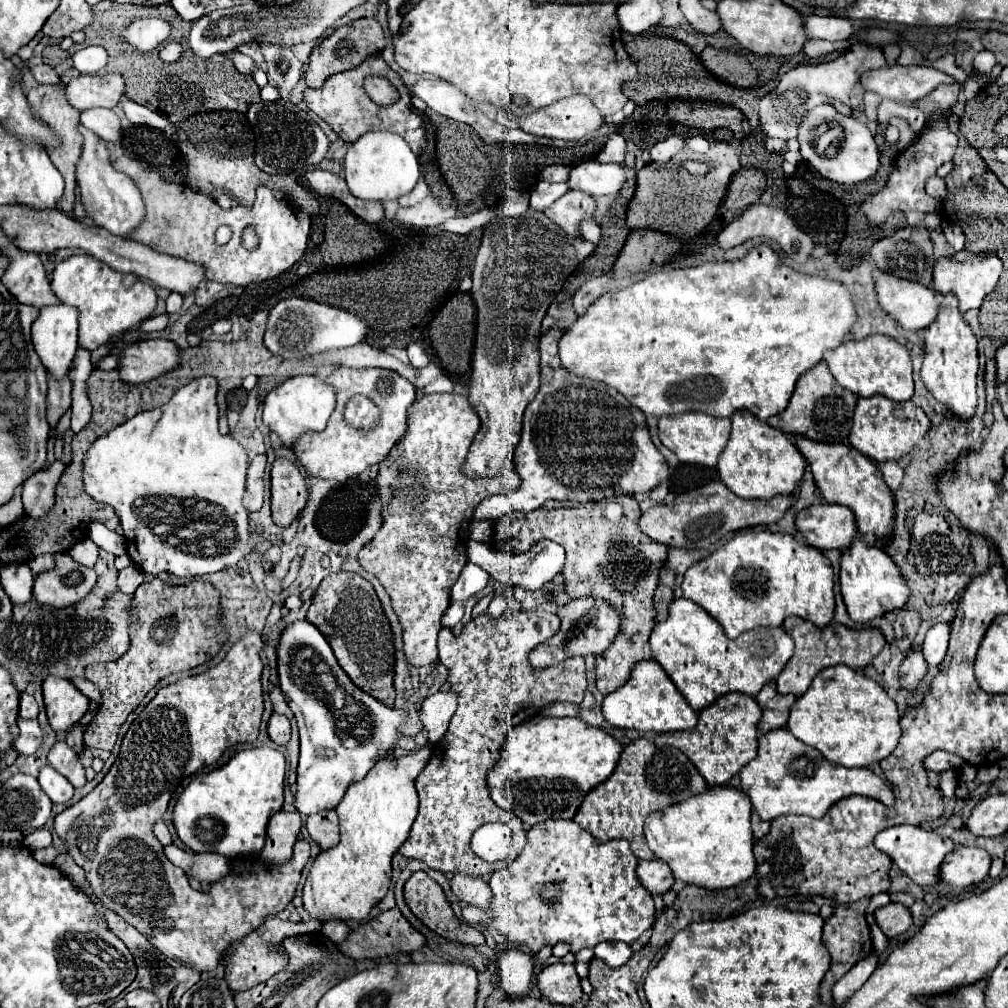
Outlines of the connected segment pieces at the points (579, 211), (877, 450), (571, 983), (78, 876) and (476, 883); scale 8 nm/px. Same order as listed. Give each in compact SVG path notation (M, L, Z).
M568 191L556 203L552 203L544 213L568 235L580 235L580 221L594 215L596 203L590 195L582 191Z
M874 395L868 399L858 399L856 411L854 411L854 423L850 431L850 443L870 459L884 463L888 459L900 459L908 455L914 445L928 433L930 419L922 411L922 407L916 407L912 401L890 401L884 395Z
M554 963L544 967L538 973L536 983L542 995L552 1003L574 1005L582 997L580 977L576 975L574 963Z
M60 853L60 855L56 857L54 865L56 865L64 875L72 877L80 889L84 889L84 881L86 881L84 869L82 869L82 867L78 867L78 865L74 863L74 859L70 859L70 855L68 855L68 853Z
M454 875L450 879L450 887L452 887L452 893L460 901L466 901L470 905L482 907L484 911L490 909L492 891L490 891L486 879L482 879L482 877L470 877L470 875Z

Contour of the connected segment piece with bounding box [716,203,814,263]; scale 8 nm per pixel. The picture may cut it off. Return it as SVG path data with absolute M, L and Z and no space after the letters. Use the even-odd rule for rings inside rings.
M754 203L750 205L740 217L736 217L732 223L728 223L718 235L716 235L716 243L722 247L722 249L730 249L734 245L740 245L744 243L746 239L752 239L752 237L766 237L766 239L772 239L776 241L784 253L794 259L796 263L804 263L808 261L812 249L814 249L814 243L812 239L802 231L798 229L798 225L792 221L792 217L784 211L784 209L778 209L778 207L770 207L770 205L760 205L760 203Z

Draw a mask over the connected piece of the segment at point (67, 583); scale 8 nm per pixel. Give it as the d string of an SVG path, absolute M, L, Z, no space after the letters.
M56 553L54 561L54 569L36 575L32 595L42 605L70 607L90 593L98 575L90 567L78 565L68 553Z

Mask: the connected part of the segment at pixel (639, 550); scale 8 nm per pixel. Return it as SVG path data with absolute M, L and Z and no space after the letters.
M618 495L588 507L574 509L546 509L540 507L530 513L512 511L502 519L494 521L496 533L490 541L500 551L524 551L540 539L550 539L566 549L564 583L572 599L584 595L596 595L610 601L622 617L620 633L606 653L598 655L596 687L602 695L608 695L626 683L634 663L650 659L648 637L654 627L654 589L658 585L658 571L662 569L668 547L652 541L638 529L640 509L634 497Z

